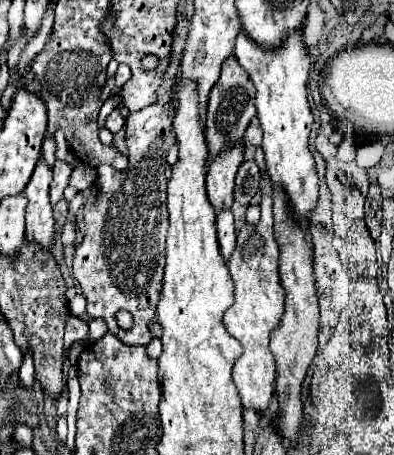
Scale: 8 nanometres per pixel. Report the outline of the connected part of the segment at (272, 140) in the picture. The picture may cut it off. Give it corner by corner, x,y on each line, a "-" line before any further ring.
305,26
295,28
295,32
291,32
291,36
283,40
283,48
277,48
275,52
263,52
259,44
251,44
251,40
243,36
243,30
239,30
235,44
235,56
257,88
255,104
257,104
257,118
263,128
261,148
265,152
267,172
273,184
281,184
285,188
293,212
299,220
303,220
303,216
309,216
319,196
315,162
313,154
309,152
309,132
313,126
313,114
307,100
311,50
305,46
303,28

